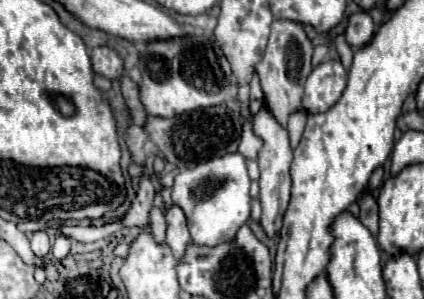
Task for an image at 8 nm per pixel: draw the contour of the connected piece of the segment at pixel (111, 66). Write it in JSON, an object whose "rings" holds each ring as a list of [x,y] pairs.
{"rings":[[[98,46],[90,54],[92,58],[92,70],[108,80],[116,80],[124,72],[124,62],[122,58],[108,46]]]}

